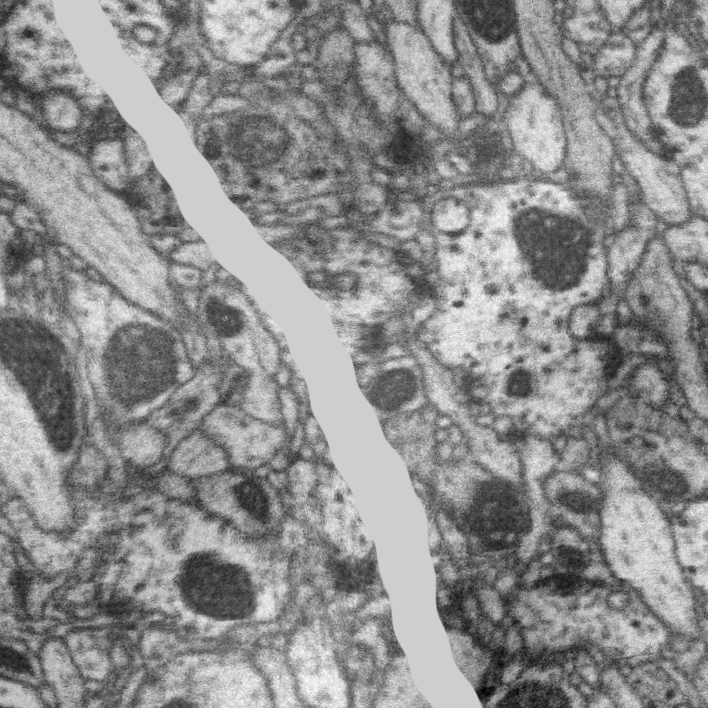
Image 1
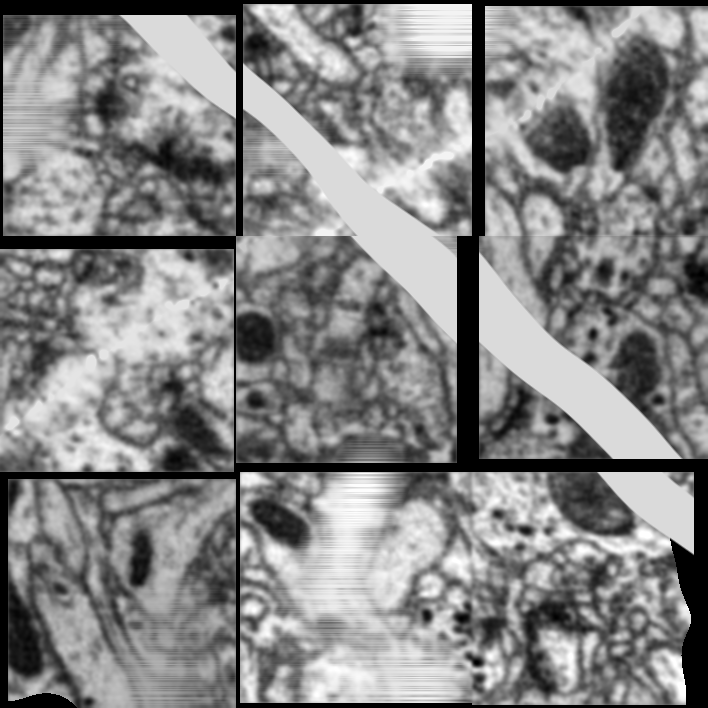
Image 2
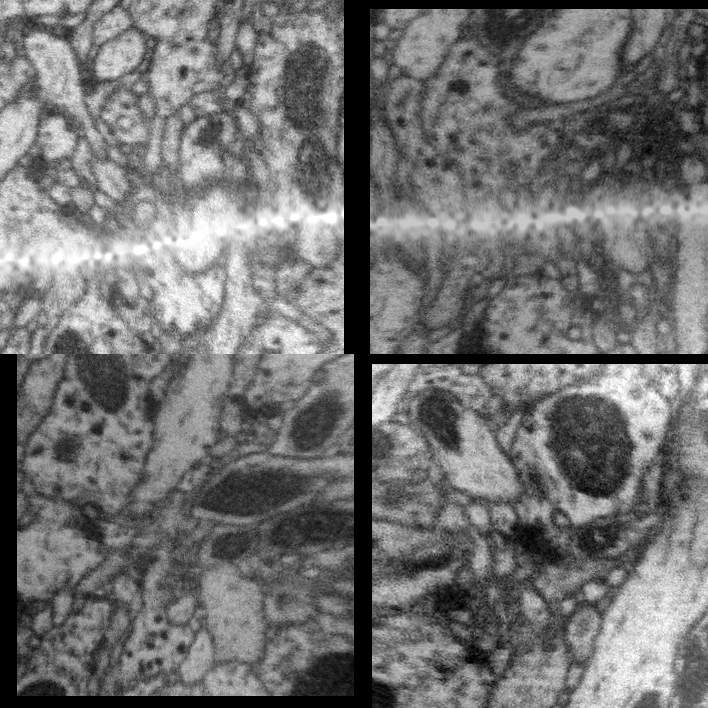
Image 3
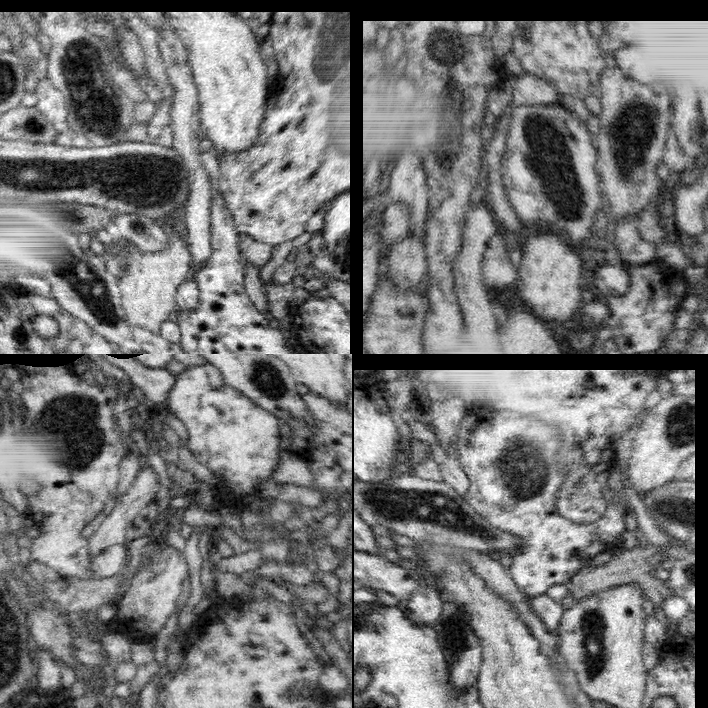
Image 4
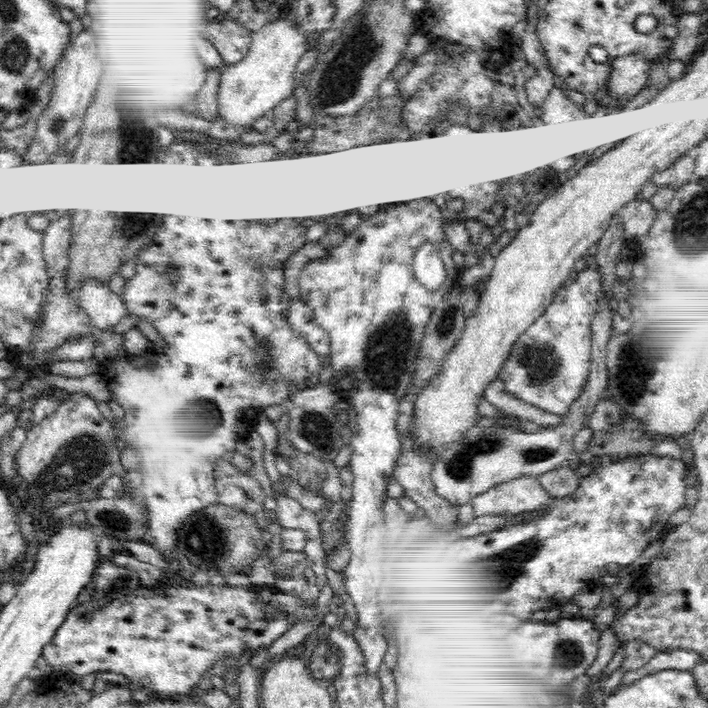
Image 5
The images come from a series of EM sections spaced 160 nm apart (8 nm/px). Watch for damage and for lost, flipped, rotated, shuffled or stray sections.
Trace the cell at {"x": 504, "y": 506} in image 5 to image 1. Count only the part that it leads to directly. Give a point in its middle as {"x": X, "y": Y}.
{"x": 193, "y": 454}

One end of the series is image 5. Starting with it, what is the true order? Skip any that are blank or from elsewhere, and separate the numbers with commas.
5, 1, 3, 4, 2

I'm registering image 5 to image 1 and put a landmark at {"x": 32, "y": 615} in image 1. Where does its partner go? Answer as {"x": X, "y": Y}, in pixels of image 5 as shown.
{"x": 638, "y": 612}

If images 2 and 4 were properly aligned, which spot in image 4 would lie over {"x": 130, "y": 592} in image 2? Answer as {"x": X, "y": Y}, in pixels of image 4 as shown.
{"x": 587, "y": 671}

